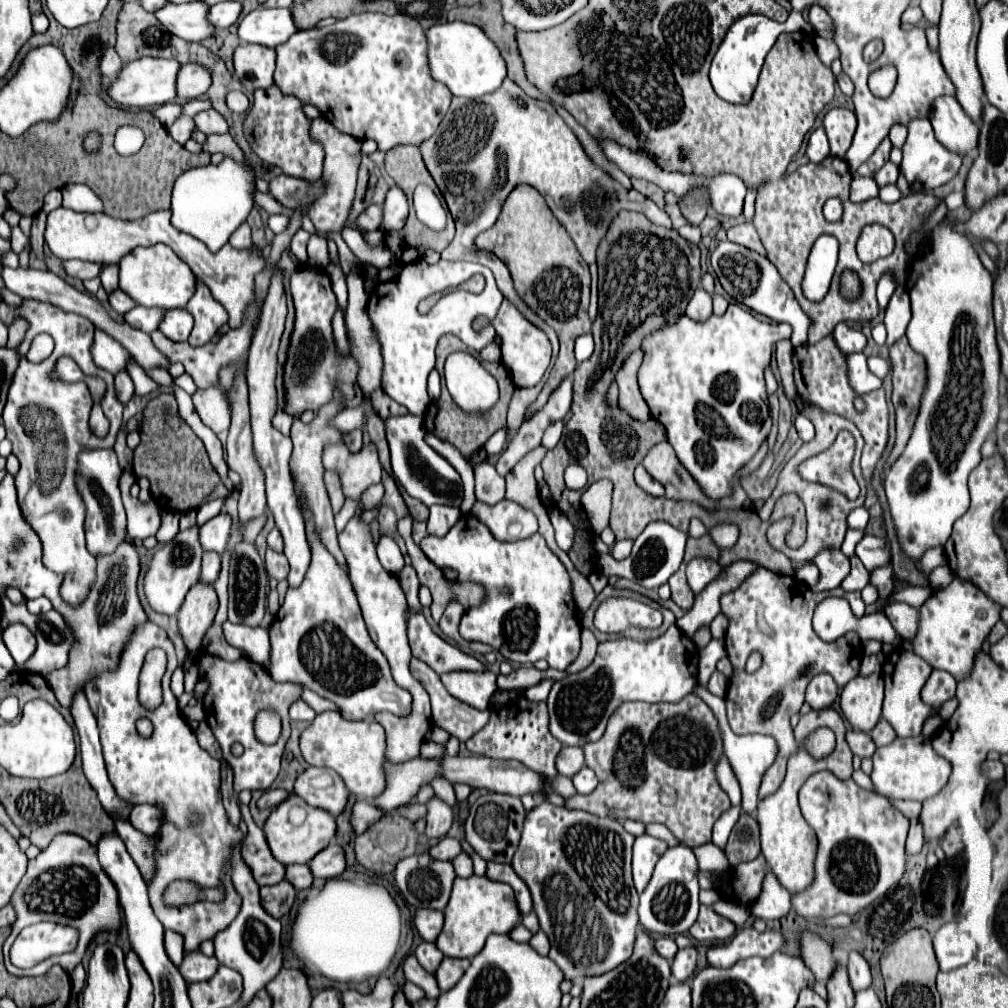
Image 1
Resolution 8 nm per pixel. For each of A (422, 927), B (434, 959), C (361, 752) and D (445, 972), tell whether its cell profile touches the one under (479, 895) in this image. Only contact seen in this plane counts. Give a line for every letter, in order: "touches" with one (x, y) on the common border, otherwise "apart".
A: touches (443, 925)
B: touches (439, 949)
C: apart
D: touches (458, 957)

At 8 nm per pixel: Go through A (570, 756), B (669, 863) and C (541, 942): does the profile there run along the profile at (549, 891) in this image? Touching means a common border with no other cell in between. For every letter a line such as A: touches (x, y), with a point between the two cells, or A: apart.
A: apart
B: touches (637, 910)
C: touches (548, 940)

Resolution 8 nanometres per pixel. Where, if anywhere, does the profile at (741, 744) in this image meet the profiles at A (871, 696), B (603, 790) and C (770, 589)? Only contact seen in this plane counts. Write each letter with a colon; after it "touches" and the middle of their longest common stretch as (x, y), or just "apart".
A: apart
B: touches (717, 720)
C: touches (748, 734)

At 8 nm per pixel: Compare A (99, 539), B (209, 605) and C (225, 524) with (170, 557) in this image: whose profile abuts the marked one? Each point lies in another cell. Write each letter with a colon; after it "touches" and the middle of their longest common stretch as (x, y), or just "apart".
A: apart
B: touches (185, 596)
C: touches (199, 540)

